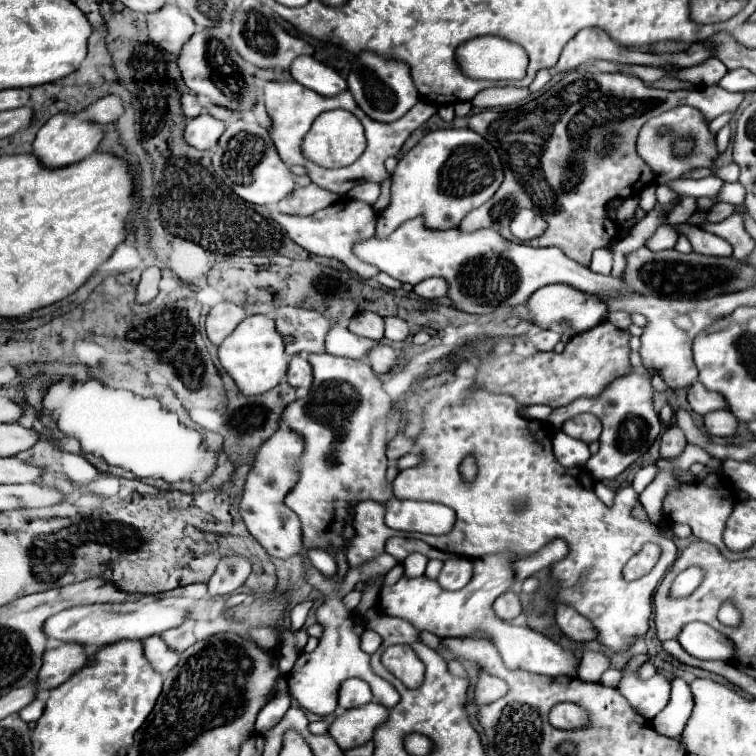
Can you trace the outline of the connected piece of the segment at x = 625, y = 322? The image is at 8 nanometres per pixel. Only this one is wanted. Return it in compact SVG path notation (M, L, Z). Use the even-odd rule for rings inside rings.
M612 312L608 318L614 326L618 326L620 330L628 330L632 326L632 318L628 312Z

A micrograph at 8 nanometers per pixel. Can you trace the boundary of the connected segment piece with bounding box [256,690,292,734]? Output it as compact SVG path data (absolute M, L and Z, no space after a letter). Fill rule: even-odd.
M278 690L278 696L274 698L274 702L270 702L262 708L262 712L258 714L258 720L256 720L256 732L264 734L264 730L270 730L272 726L276 726L282 720L286 710L292 706L292 700L286 692L288 690Z

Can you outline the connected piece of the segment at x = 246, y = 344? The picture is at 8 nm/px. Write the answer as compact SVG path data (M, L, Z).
M260 314L248 316L236 326L236 330L218 346L218 358L222 368L238 384L240 392L248 396L258 396L278 386L286 378L290 360L284 352L284 340L274 326L274 318Z

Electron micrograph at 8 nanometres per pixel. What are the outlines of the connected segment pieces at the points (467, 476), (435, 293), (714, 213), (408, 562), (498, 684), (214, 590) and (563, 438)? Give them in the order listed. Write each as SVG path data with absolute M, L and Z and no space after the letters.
M468 456L460 464L460 474L462 474L464 480L474 480L474 476L476 476L476 460L474 460L474 456Z
M426 278L424 282L416 284L414 286L414 294L418 294L420 298L426 298L426 300L434 300L434 298L442 298L446 294L446 280L442 278Z
M723 202L718 203L708 212L706 220L710 223L718 223L731 216L733 212L734 205Z
M414 552L414 554L410 554L404 562L402 562L402 566L404 566L404 576L412 576L412 578L418 578L418 576L422 576L424 574L424 570L426 570L426 564L428 564L428 558L424 556L424 554L420 554L420 552Z
M480 670L478 672L478 682L474 686L474 704L476 706L484 706L490 704L498 698L502 698L508 692L508 686L504 680Z
M226 556L220 560L214 576L208 582L210 596L226 596L240 588L250 574L250 562L240 556Z
M556 432L556 436L552 438L552 446L554 446L554 456L566 468L574 468L574 466L582 468L590 458L588 444L584 444L582 440L570 438L564 432Z

